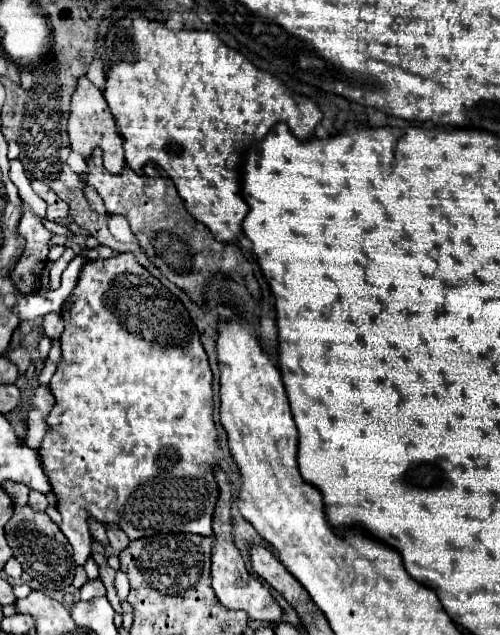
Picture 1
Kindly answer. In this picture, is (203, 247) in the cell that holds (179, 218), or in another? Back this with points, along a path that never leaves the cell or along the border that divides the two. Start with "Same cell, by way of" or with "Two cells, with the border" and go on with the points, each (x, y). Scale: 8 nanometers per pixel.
Same cell, by way of (188, 234)

